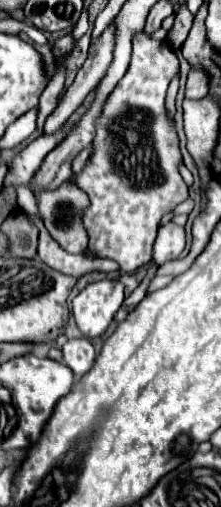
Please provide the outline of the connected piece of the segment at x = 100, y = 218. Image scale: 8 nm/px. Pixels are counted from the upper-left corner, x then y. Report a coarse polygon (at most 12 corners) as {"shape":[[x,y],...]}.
{"shape":[[134,35],[106,101],[88,193],[90,249],[134,273],[188,199],[164,101],[178,57]]}

